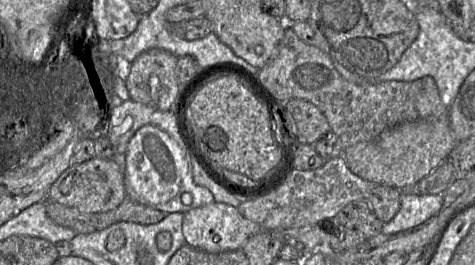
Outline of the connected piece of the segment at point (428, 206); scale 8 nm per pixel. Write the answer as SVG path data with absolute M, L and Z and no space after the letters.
M402 194L397 214L383 224L381 233L394 235L412 229L439 213L443 205L443 194Z

